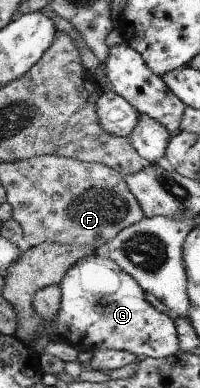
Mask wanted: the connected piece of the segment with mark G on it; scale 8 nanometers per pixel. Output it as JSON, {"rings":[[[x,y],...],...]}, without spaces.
{"rings":[[[95,253],[77,260],[65,270],[58,284],[61,291],[59,308],[53,322],[43,322],[45,334],[33,338],[29,345],[39,355],[47,342],[64,341],[77,351],[95,349],[127,351],[137,358],[167,358],[179,351],[174,322],[165,313],[157,312],[145,300],[146,293],[130,274],[121,270],[109,257]]]}

